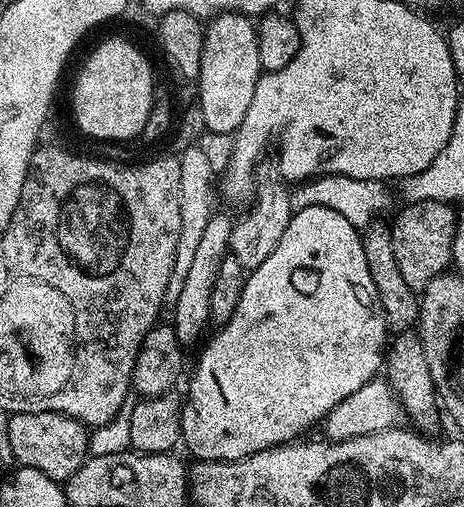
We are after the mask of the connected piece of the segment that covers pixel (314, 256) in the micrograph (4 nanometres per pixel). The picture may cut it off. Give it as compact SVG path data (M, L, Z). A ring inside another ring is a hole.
M307 206L294 211L289 220L287 230L283 230L283 238L279 238L279 246L271 250L263 266L252 269L245 277L243 298L239 298L239 306L235 306L235 314L227 323L220 325L213 337L204 341L205 349L193 368L193 377L189 380L189 397L184 397L181 406L181 439L183 448L197 460L238 460L244 456L255 454L264 448L276 448L278 444L296 441L300 432L313 428L324 421L325 415L332 408L339 406L343 398L355 394L359 386L378 375L383 364L383 349L387 344L385 332L387 325L385 315L379 302L379 294L375 294L375 282L371 282L371 270L367 270L367 254L363 254L362 233L343 214L335 214L335 210L327 210L327 206Z

